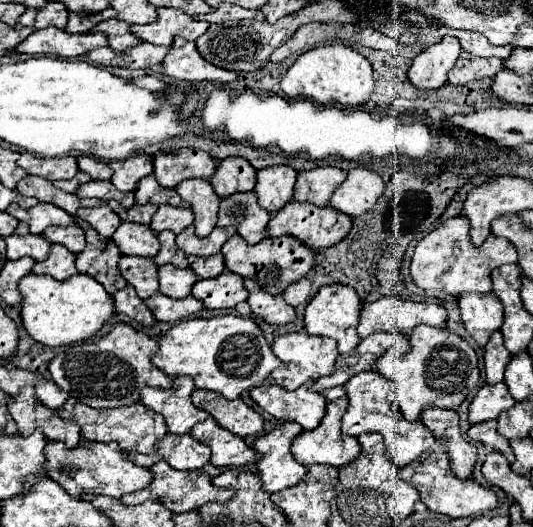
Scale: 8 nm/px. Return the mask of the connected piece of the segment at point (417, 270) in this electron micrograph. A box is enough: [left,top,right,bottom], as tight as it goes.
[410,215,516,295]

